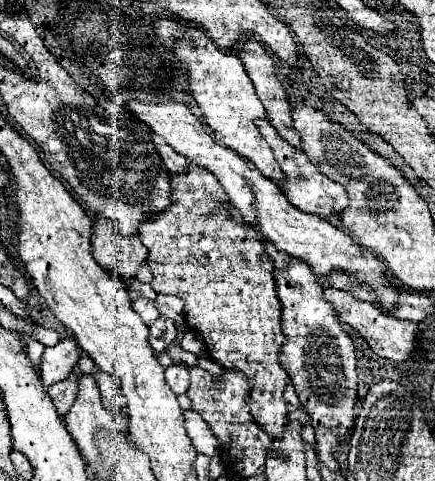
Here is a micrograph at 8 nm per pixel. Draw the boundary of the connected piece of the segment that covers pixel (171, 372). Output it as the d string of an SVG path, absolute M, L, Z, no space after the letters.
M182 364L168 366L166 368L166 382L168 382L168 386L172 388L174 394L184 394L188 390L188 382L190 382L188 368L182 366Z

